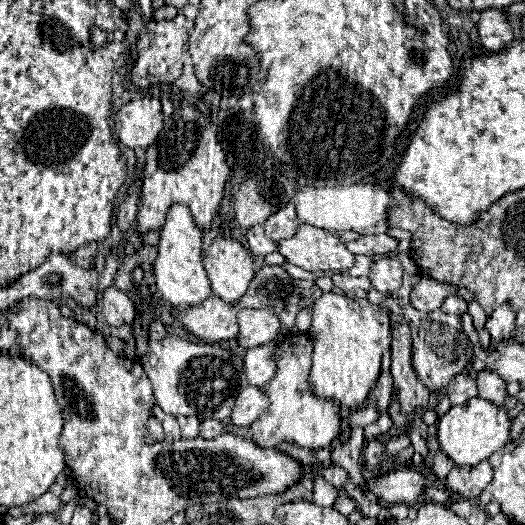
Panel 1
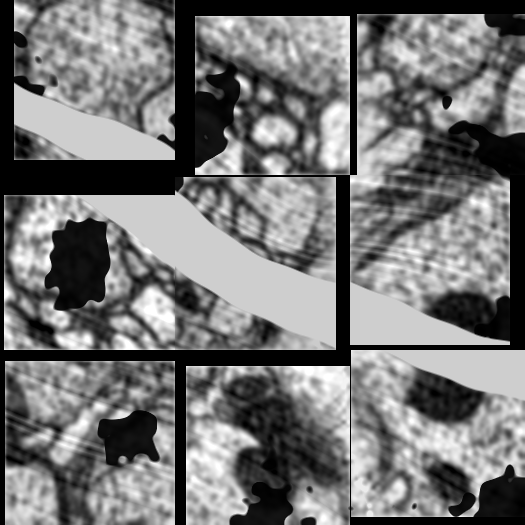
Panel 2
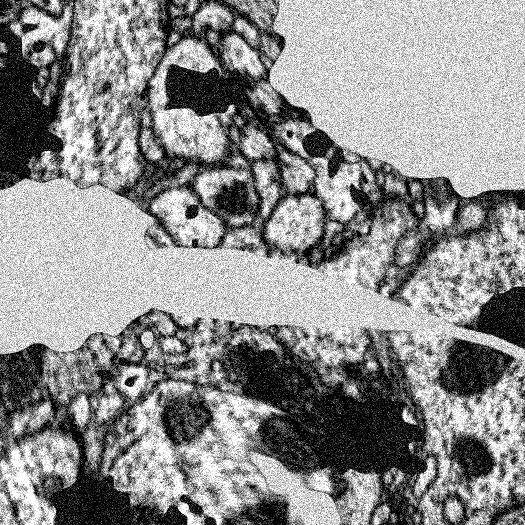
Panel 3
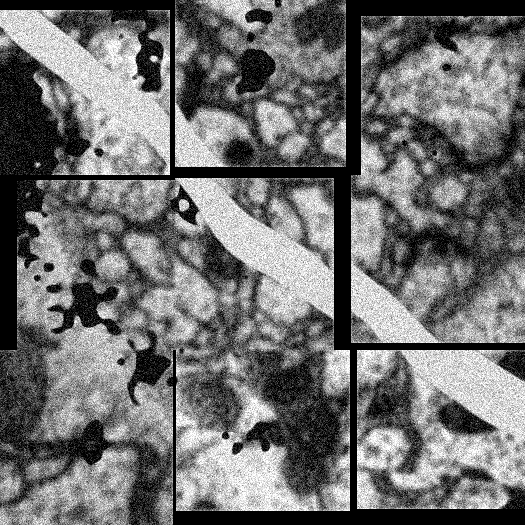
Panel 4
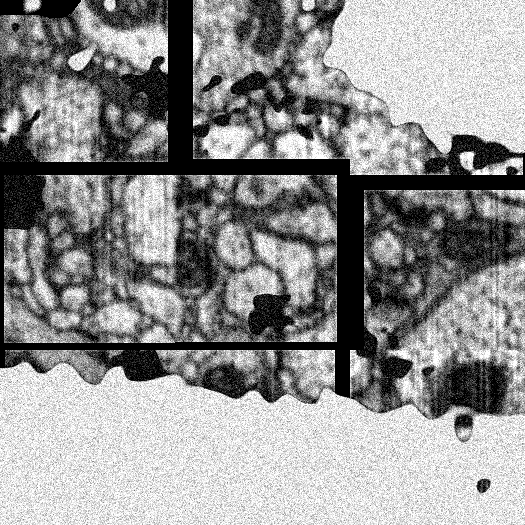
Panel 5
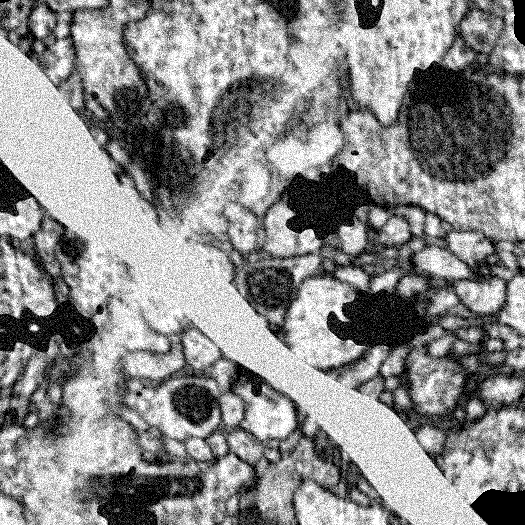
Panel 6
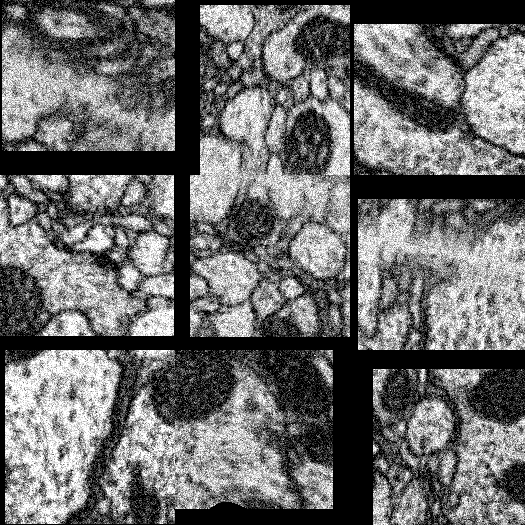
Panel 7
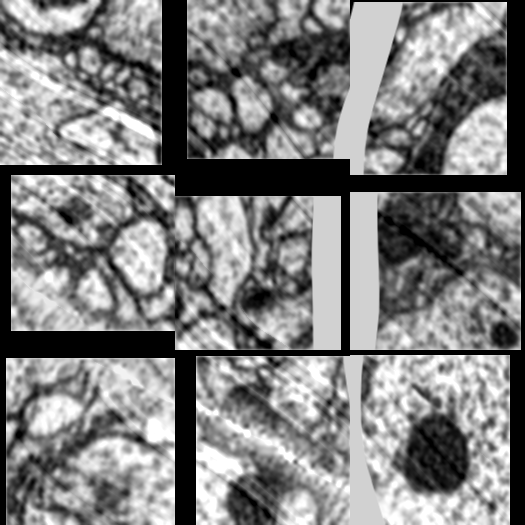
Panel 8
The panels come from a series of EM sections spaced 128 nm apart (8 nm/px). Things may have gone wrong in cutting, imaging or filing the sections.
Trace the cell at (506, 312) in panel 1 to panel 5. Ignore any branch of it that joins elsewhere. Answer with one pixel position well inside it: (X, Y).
(15, 261)

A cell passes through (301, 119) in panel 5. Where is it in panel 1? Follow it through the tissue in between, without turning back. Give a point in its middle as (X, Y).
(188, 426)

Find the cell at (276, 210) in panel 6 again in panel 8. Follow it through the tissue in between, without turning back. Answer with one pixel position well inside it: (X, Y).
(140, 250)

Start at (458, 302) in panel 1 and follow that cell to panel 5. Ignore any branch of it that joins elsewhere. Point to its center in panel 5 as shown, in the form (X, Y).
(62, 319)

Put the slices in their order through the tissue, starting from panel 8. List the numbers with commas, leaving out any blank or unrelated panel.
8, 2, 3, 4, 5, 6, 7, 1

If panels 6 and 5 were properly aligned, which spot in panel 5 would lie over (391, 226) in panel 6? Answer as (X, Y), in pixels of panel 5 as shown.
(78, 306)

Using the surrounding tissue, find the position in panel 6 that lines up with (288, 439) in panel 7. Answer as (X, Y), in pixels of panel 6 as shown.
(151, 91)

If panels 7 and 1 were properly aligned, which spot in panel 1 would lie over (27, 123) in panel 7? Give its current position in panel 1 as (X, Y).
(480, 409)

